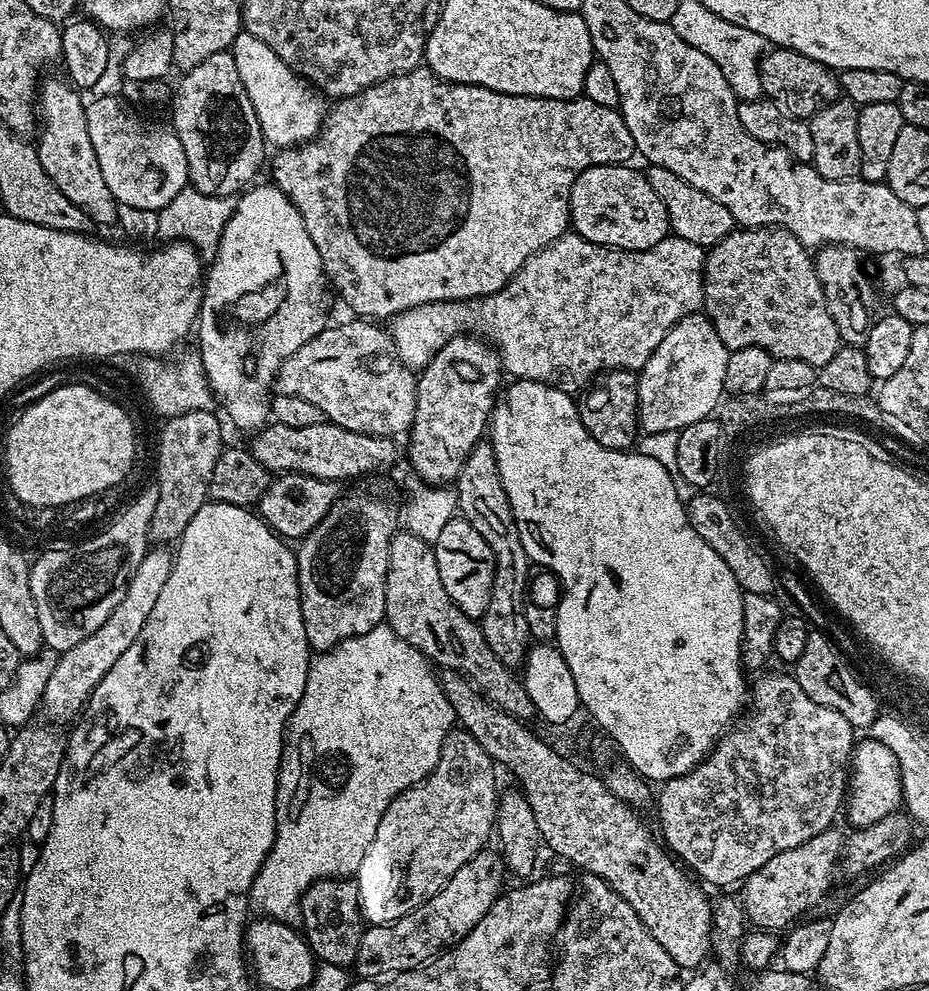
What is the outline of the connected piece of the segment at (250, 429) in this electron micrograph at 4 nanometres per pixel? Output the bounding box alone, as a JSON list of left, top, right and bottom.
[198,186,330,434]

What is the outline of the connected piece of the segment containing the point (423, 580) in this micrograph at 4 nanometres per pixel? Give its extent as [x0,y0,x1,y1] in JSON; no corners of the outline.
[384,530,536,722]

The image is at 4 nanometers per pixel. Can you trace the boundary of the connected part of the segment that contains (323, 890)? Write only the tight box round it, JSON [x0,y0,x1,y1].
[300,879,366,969]

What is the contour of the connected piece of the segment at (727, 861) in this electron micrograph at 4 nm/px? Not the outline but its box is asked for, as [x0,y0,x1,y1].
[654,672,854,885]

